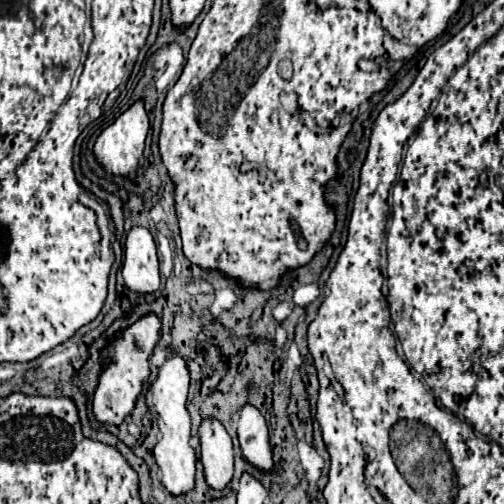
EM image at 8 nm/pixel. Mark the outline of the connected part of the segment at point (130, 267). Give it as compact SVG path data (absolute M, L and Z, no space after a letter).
M133 226L125 238L123 256L125 284L137 294L149 294L159 288L159 262L153 236L143 226Z

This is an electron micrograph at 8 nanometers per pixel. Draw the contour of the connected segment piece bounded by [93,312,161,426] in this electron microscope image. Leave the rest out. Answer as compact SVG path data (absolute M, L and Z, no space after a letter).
M147 312L135 324L115 332L111 342L101 350L103 370L93 394L93 416L99 424L119 426L135 408L135 402L143 390L143 382L149 378L149 354L161 340L161 318L155 312Z

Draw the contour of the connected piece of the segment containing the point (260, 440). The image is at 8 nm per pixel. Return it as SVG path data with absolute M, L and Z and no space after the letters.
M243 406L237 420L237 438L245 462L259 468L261 472L273 470L273 456L269 446L267 424L255 406Z

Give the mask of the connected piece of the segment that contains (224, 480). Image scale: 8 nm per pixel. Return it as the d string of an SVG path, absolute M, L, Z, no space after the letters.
M203 420L199 426L201 462L211 488L223 490L233 478L233 444L219 420Z

